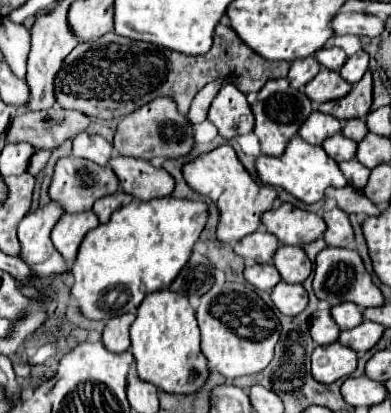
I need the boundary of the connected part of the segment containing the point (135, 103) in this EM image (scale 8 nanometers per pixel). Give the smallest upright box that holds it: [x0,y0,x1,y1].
[54,25,288,119]

